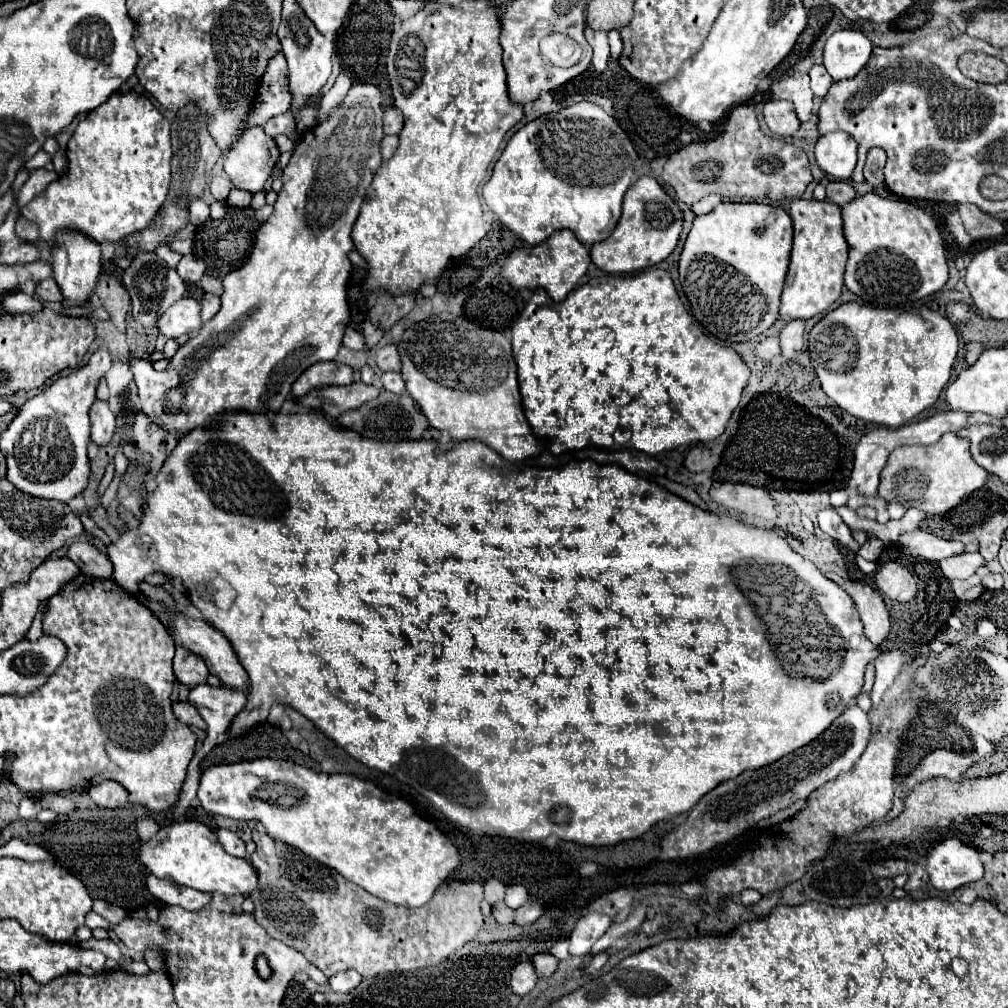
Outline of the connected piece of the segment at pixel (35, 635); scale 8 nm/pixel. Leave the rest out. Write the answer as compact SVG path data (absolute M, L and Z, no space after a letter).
M44 600L39 605L39 610L37 611L33 623L25 635L25 638L29 641L36 641L43 634L42 618L43 618L43 612L45 611L45 606L47 606L47 600Z

